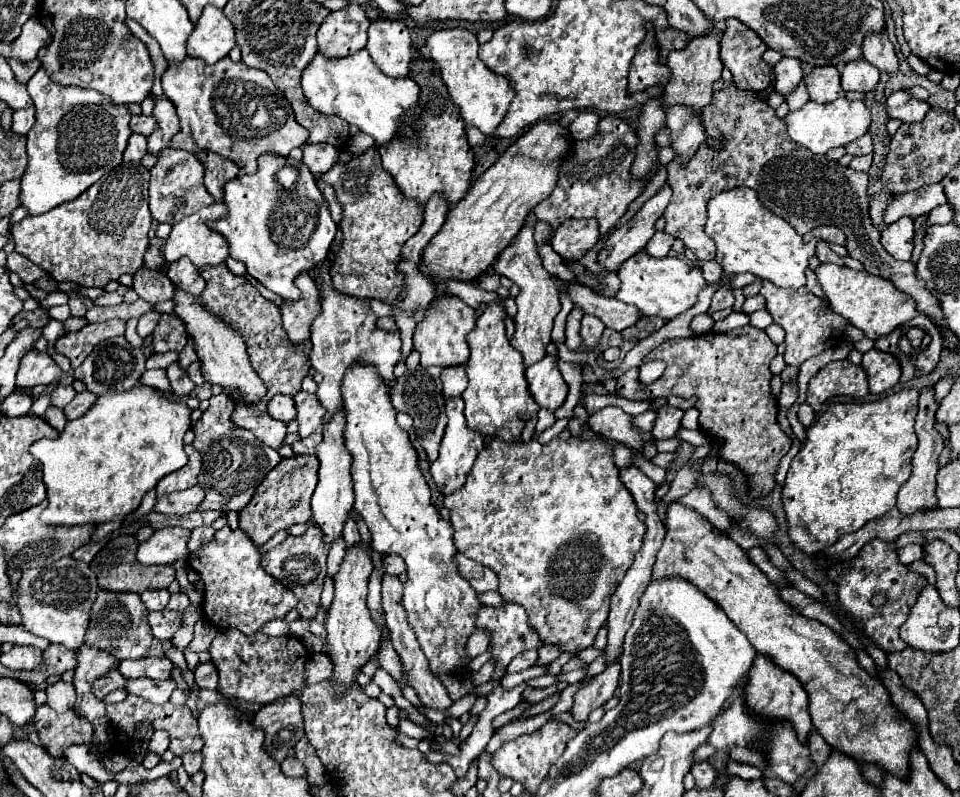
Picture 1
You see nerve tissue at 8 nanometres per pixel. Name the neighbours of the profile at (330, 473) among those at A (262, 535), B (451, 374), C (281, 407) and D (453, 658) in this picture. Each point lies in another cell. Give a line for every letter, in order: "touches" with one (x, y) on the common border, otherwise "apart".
A: touches (315, 486)
B: apart
C: apart
D: touches (351, 462)

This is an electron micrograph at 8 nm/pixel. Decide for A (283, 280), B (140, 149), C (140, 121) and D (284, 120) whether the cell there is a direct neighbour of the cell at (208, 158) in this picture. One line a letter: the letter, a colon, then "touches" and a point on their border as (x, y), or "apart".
A: touches (225, 184)
B: apart
C: apart
D: touches (225, 157)

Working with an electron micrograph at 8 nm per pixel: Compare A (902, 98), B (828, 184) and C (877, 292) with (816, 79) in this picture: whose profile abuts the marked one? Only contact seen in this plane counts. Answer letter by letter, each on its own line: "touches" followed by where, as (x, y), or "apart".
A: apart
B: apart
C: apart

